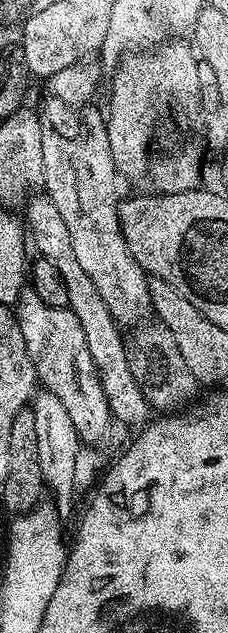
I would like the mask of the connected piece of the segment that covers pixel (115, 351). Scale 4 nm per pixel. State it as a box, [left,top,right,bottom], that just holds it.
[24,194,150,427]

